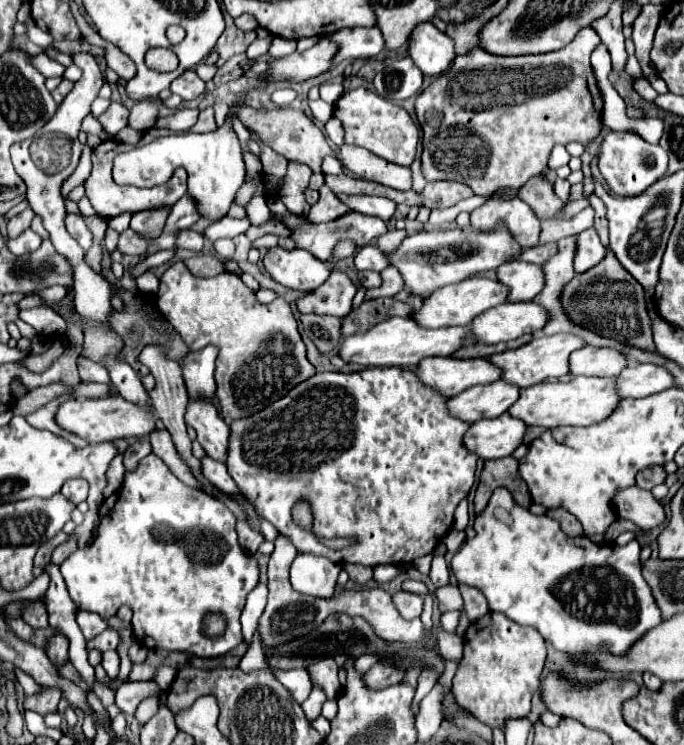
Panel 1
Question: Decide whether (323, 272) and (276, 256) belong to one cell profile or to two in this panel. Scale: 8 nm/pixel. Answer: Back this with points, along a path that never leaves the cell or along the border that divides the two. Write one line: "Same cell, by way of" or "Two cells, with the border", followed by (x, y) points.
Same cell, by way of (277, 253)

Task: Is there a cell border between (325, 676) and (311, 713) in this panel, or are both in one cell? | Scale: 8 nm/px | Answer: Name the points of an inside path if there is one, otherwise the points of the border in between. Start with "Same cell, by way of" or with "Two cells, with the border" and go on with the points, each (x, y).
Two cells, with the border (314, 686), (320, 686), (320, 688), (325, 692), (327, 700)

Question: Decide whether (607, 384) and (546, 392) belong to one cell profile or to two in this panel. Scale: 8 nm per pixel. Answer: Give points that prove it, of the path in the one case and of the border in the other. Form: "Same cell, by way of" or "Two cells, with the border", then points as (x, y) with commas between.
Same cell, by way of (605, 395)

